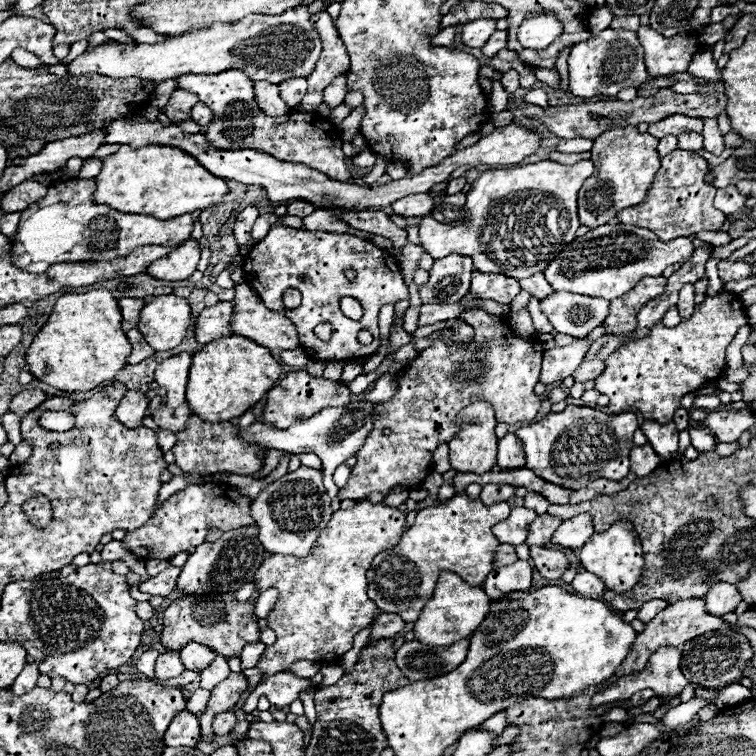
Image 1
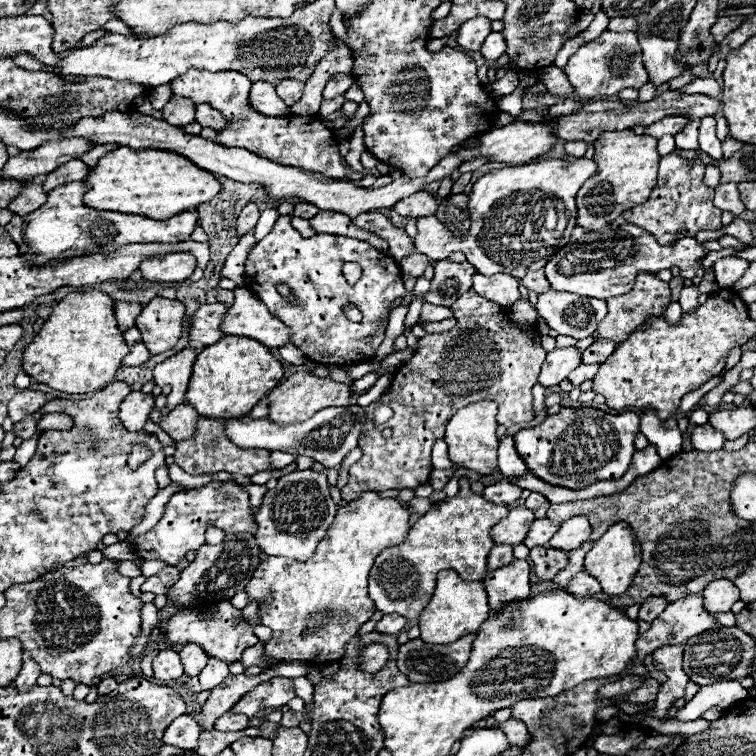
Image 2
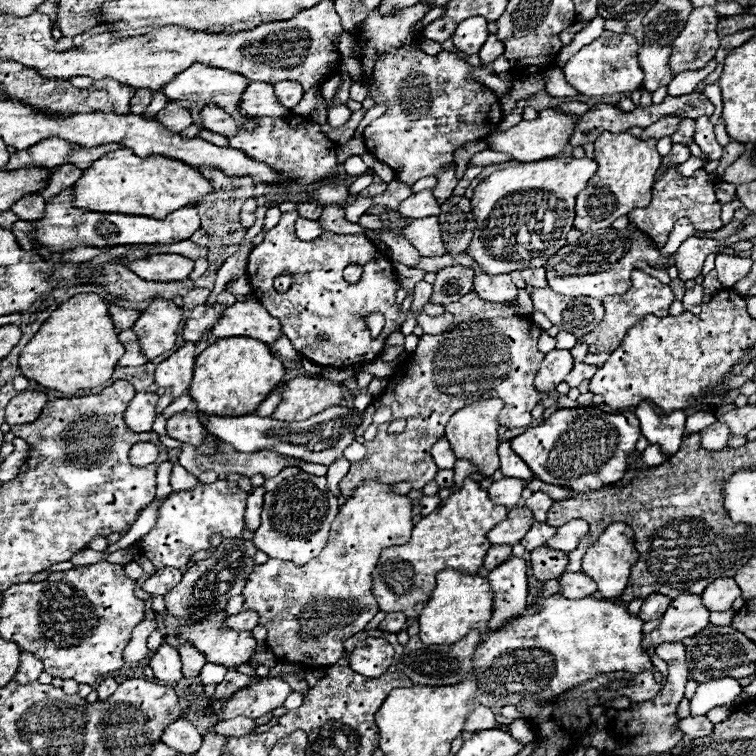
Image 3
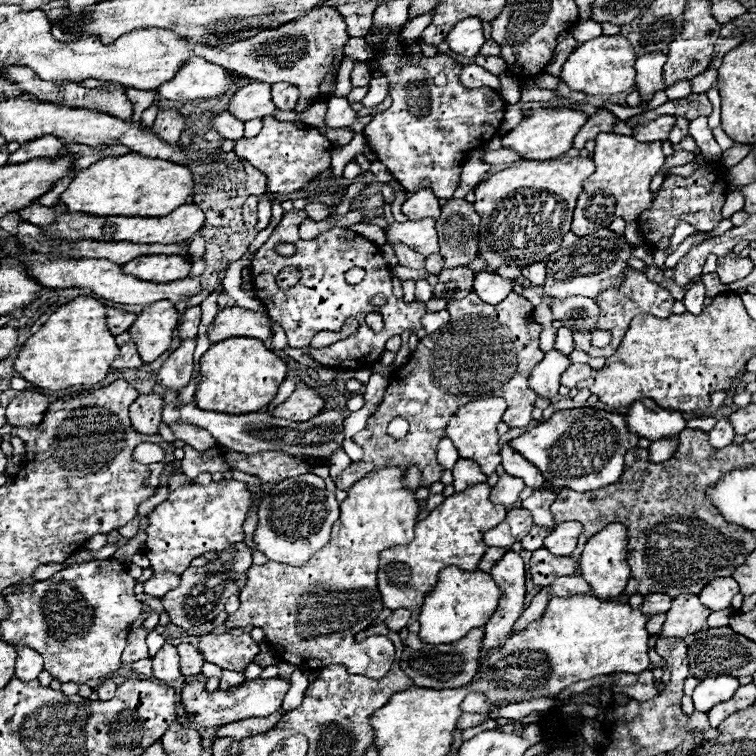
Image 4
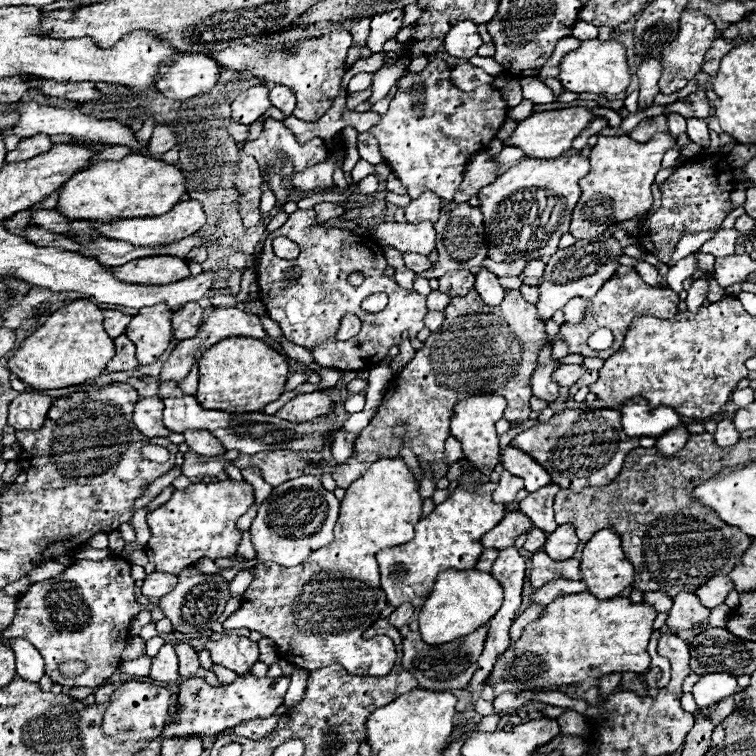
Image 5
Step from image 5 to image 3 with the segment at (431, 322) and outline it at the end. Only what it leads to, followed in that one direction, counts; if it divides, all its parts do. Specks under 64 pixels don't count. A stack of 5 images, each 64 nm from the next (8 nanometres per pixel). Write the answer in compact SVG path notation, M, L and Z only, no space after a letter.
M444 312L442 316L426 316L426 314L420 314L418 316L418 326L424 328L424 334L442 334L446 332L454 322L454 316Z

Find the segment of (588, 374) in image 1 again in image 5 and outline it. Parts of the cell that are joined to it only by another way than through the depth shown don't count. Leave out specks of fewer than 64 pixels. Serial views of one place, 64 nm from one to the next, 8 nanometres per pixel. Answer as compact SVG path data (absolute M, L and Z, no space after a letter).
M562 364L562 366L556 370L556 378L554 378L554 380L556 380L560 386L570 388L572 384L576 384L576 380L580 380L580 378L584 376L584 372L586 372L586 368L580 366L580 364Z

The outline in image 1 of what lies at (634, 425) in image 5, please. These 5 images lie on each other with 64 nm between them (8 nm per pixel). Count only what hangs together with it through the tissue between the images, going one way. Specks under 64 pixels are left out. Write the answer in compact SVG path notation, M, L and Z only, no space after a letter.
M646 420L640 428L648 438L648 444L652 444L660 456L670 456L678 450L678 430L674 422L652 424L652 420Z

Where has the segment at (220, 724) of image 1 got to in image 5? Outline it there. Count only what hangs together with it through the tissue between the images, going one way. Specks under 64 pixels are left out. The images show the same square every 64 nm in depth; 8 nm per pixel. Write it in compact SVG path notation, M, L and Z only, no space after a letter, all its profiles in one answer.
M270 716L270 718L264 718L264 720L250 720L246 724L238 724L234 728L228 728L222 734L236 734L236 736L258 740L260 736L268 736L268 732L272 732L276 728L278 720L280 720L280 716Z

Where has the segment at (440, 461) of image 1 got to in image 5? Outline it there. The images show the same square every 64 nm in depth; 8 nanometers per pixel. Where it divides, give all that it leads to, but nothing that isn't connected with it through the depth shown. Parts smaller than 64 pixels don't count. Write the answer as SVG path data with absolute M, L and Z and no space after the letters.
M452 436L446 440L446 444L444 444L444 452L446 452L446 462L448 464L452 464L452 462L456 462L456 460L460 460L462 458L462 448L460 448L460 442L456 442Z

